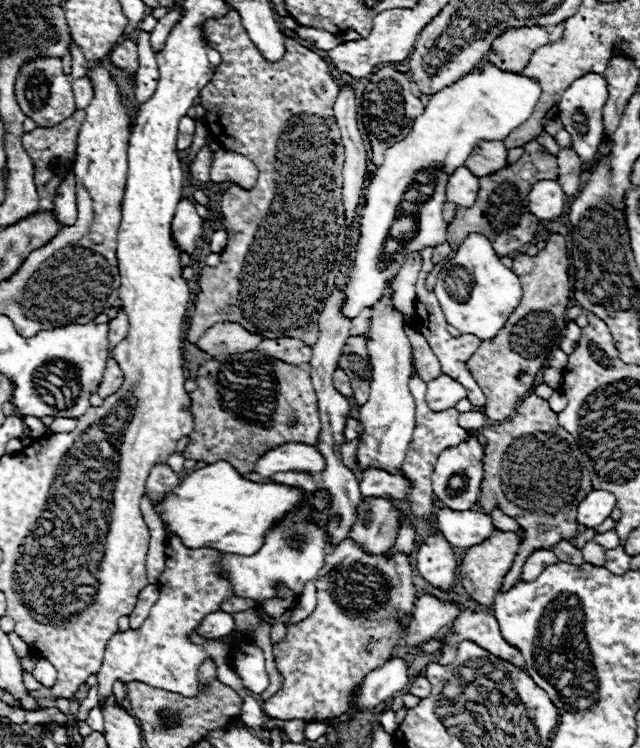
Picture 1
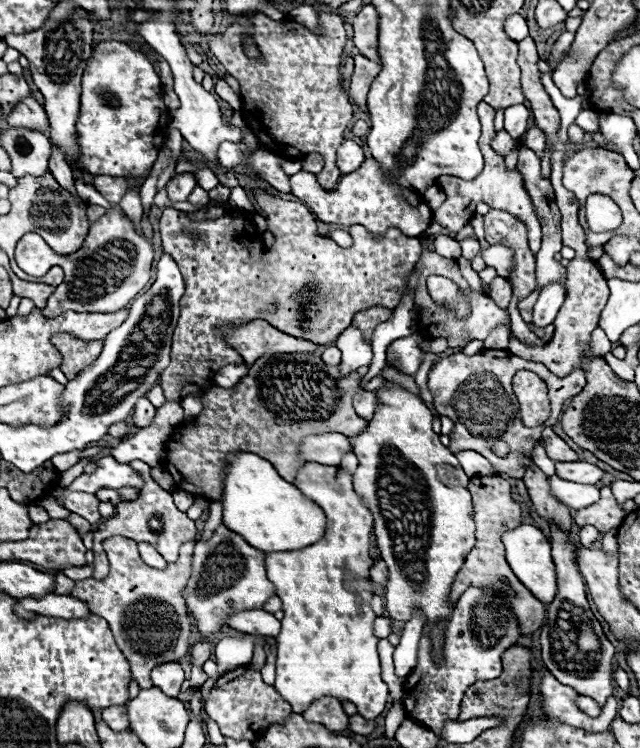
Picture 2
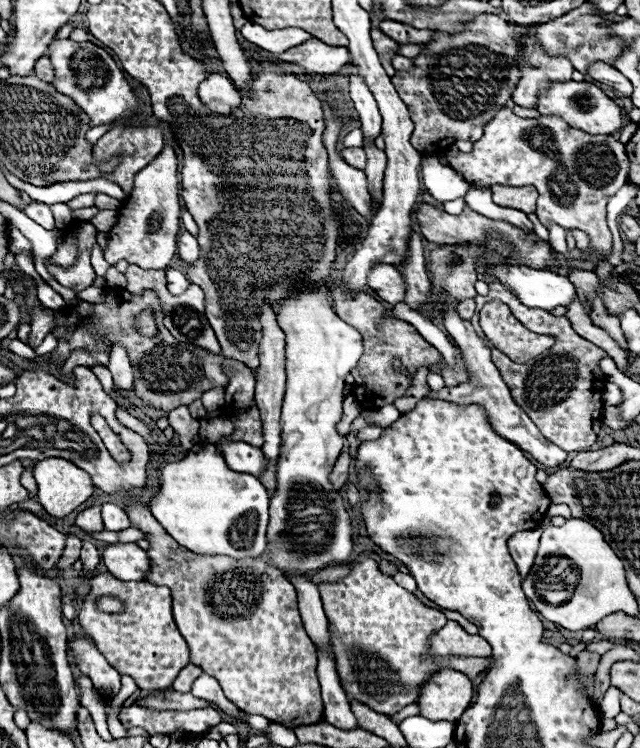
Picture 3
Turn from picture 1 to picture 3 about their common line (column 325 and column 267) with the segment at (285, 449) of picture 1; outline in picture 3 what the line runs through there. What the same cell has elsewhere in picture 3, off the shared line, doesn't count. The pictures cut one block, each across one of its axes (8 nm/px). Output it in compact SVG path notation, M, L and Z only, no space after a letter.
M222 442L222 450L224 450L228 468L232 468L234 472L262 476L262 472L268 466L268 460L266 460L262 448L250 446L246 442Z

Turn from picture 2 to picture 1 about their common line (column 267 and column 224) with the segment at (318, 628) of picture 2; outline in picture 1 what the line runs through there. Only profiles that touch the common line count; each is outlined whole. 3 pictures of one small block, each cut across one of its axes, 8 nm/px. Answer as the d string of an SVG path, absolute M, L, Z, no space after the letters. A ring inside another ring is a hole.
M304 508L302 512L288 516L288 520L276 526L272 532L268 532L260 552L252 556L224 554L222 568L228 572L230 582L234 582L236 596L242 596L242 598L254 598L258 602L272 598L274 596L272 584L276 580L290 584L294 592L302 594L304 584L308 580L318 578L318 572L324 566L324 556L326 556L324 540L326 540L326 532L318 528L314 522L310 522L310 508ZM298 530L301 532L296 533Z

